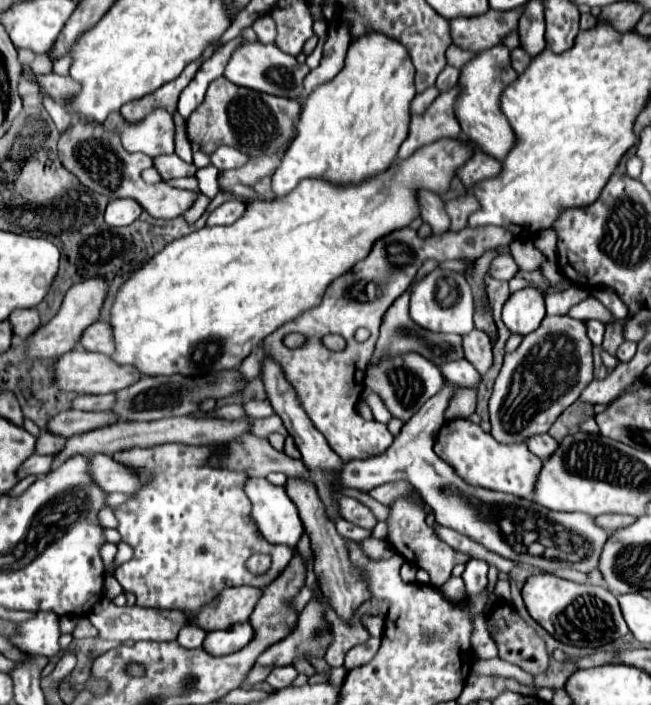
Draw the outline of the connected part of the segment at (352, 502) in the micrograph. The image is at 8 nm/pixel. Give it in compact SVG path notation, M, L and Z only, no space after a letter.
M342 497L340 499L340 511L342 511L342 517L358 527L364 527L368 531L374 529L376 525L376 517L372 515L372 511L360 503L358 499L352 499L352 497Z

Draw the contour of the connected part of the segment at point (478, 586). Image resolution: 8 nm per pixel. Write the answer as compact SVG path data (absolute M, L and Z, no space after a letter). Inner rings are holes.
M468 561L466 563L466 571L462 573L462 579L466 583L466 591L470 595L480 595L486 589L486 573L488 573L488 565L484 561Z

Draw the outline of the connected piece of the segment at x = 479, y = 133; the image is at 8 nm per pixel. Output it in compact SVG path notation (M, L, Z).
M496 45L494 49L478 53L466 67L462 67L460 87L462 93L456 101L456 115L462 127L462 133L478 145L484 153L490 153L494 159L504 161L510 149L516 145L514 129L510 127L508 119L500 109L500 95L502 91L518 79L518 73L510 65L510 49L506 45Z

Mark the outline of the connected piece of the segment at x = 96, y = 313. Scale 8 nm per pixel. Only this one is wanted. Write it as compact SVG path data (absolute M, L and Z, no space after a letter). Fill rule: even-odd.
M88 277L88 279L72 285L68 289L56 317L48 325L40 327L30 337L28 355L30 357L60 357L60 355L72 351L76 347L78 339L82 337L82 331L86 331L86 327L90 327L94 321L98 321L106 293L108 293L108 281L104 277Z

